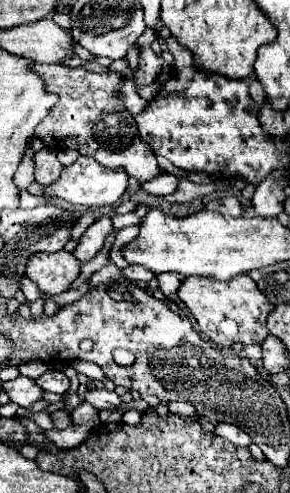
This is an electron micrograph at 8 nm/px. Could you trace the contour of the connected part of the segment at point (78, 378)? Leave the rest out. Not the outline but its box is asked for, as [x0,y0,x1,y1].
[64,366,92,394]

